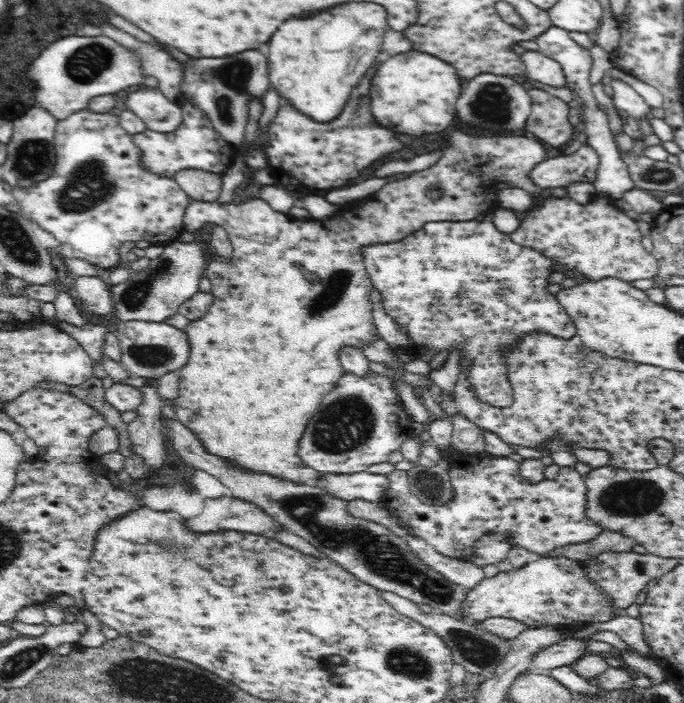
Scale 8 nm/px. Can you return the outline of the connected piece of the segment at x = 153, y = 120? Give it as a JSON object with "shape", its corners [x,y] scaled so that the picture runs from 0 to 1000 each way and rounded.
{"shape":[[[203,121],[187,127],[177,135],[177,147],[181,156],[193,158],[208,174],[212,182],[222,188],[234,188],[243,191],[246,188],[256,188],[266,176],[266,155],[265,148],[257,147],[234,128],[231,124],[215,121]]]}

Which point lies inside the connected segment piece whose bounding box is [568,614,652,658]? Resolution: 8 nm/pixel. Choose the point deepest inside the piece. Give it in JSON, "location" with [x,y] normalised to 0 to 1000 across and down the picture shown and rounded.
{"location":[920,895]}

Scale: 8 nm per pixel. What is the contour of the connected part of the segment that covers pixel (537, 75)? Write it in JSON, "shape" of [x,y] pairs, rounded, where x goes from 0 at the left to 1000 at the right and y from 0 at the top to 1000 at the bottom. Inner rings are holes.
{"shape":[[[768,71],[760,83],[766,87],[769,105],[784,115],[804,122],[827,122],[822,92],[803,78],[797,78],[789,71]]]}

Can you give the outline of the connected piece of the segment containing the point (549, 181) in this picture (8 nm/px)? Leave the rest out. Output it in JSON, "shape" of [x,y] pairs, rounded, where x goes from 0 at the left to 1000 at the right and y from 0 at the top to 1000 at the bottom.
{"shape":[[[854,208],[839,225],[819,222],[785,233],[784,239],[778,240],[778,250],[772,250],[772,256],[778,256],[778,263],[789,267],[816,267],[832,263],[833,259],[848,257],[865,260],[874,230],[871,215],[864,208]]]}

